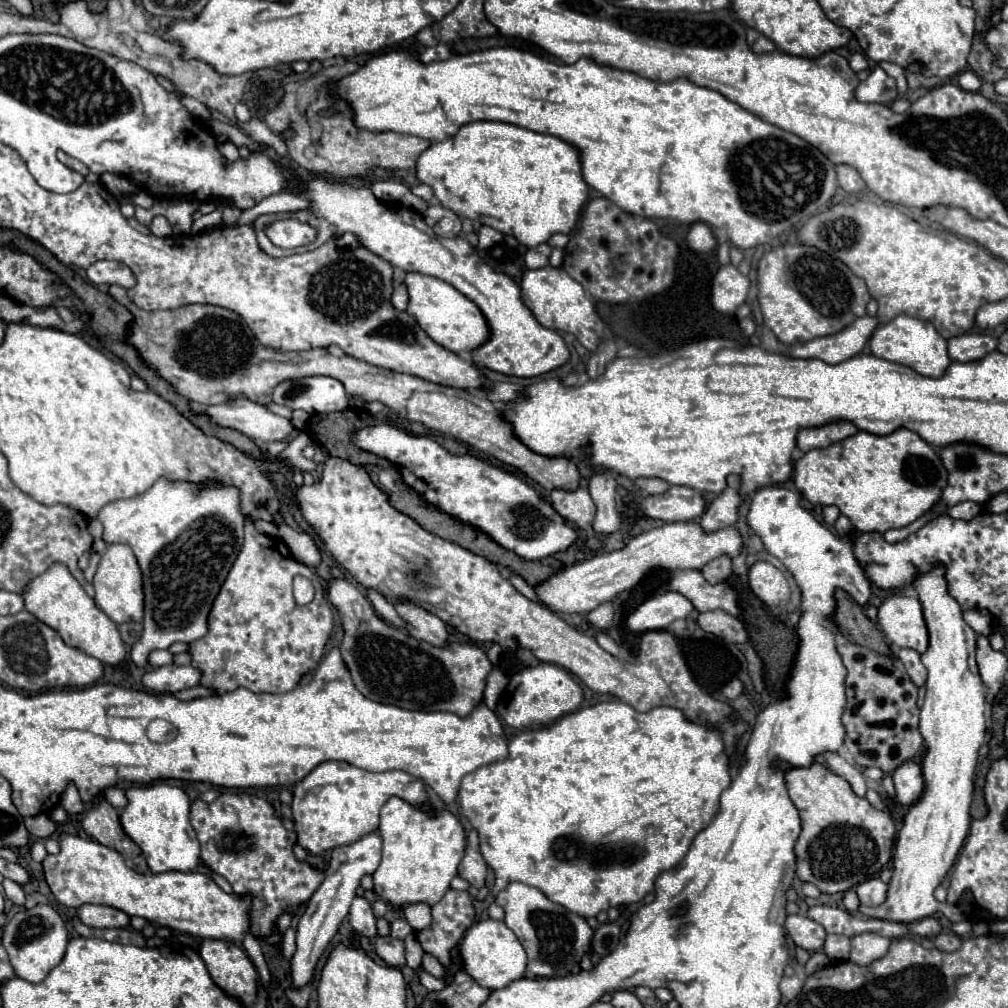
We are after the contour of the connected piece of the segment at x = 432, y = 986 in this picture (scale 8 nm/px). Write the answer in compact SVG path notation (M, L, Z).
M420 971L420 983L422 983L428 991L440 991L440 989L446 987L446 981L444 981L444 979L432 977L432 975L426 973L426 971Z

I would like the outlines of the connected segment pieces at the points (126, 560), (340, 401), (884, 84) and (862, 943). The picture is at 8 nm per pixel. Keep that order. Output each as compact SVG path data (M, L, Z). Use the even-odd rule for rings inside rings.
M116 543L108 545L100 563L98 571L94 575L92 587L96 591L94 601L100 611L104 611L114 623L130 623L130 621L141 622L144 616L144 593L142 593L142 575L140 567L134 559L134 553L130 547Z
M326 375L284 381L274 389L274 401L290 409L304 409L306 413L332 413L348 407L344 385Z
M876 67L870 77L856 87L856 99L864 103L892 103L896 95L896 81L880 67Z
M862 933L852 937L852 953L850 961L856 965L870 965L872 961L880 959L886 955L890 947L890 941L886 937L874 935L874 933Z

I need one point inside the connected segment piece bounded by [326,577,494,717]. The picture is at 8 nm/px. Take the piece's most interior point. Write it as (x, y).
(388, 666)

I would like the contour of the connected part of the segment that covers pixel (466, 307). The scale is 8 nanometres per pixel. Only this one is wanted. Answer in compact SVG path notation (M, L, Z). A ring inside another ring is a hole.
M408 273L404 277L404 283L408 285L408 293L410 293L406 311L414 315L418 325L438 345L446 347L448 351L460 353L460 351L474 351L490 339L490 327L480 307L474 301L470 301L466 295L462 295L458 289L448 285L446 281L428 277L428 275L420 275L420 273Z

